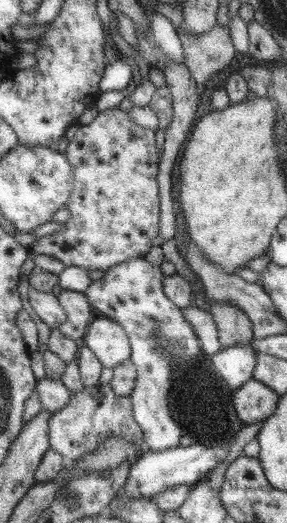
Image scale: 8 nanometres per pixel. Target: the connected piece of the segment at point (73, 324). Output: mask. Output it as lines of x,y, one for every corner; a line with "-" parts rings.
62,289
58,295
58,300
68,317
68,320
63,322
58,329
72,340
82,343
88,322
92,318
92,305
84,293
73,290

